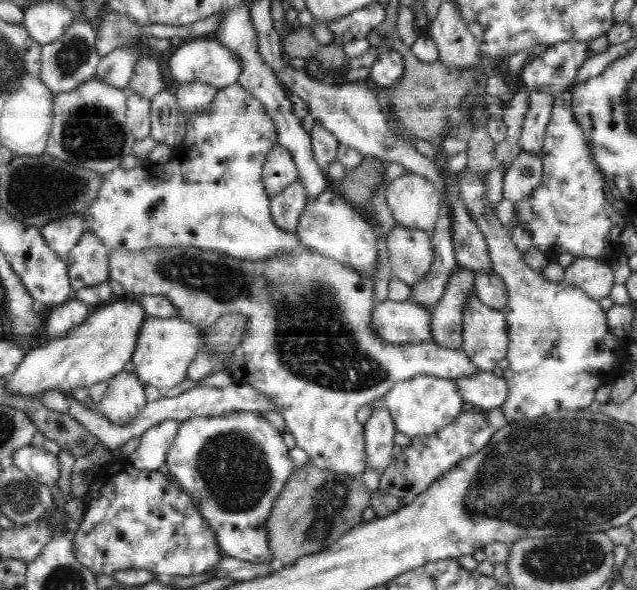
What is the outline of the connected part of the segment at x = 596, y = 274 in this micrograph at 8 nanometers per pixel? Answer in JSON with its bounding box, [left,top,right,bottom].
[564,257,615,300]

